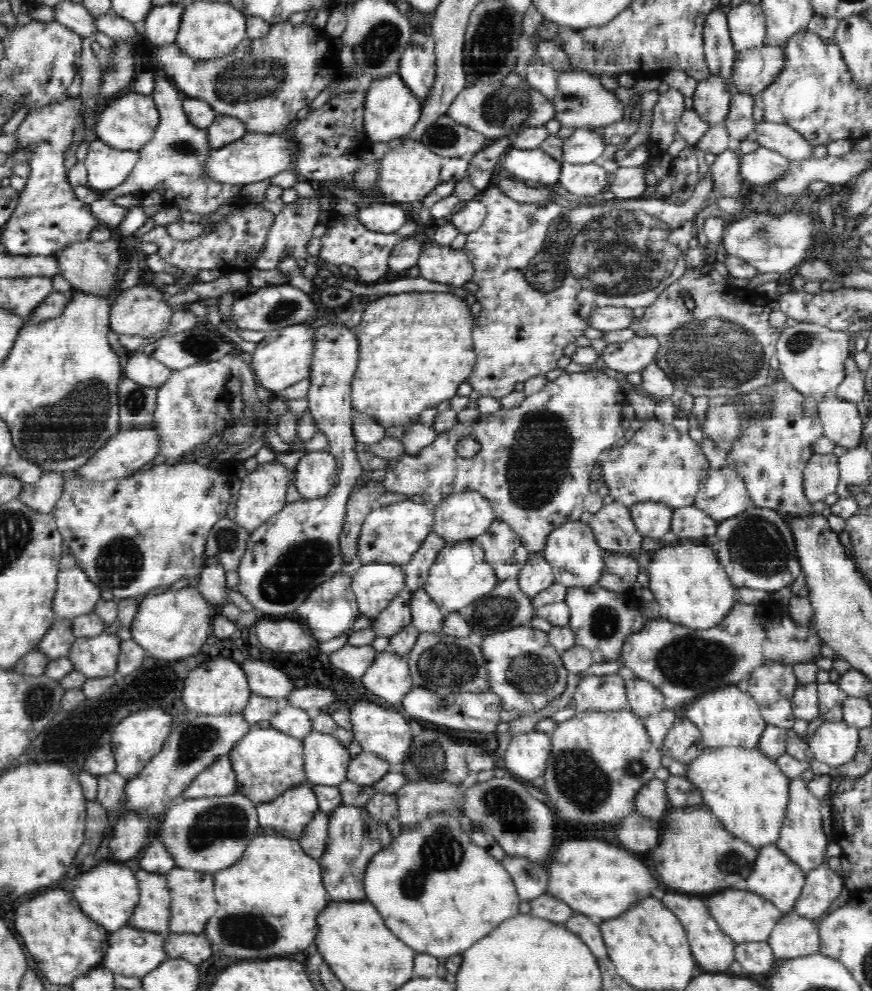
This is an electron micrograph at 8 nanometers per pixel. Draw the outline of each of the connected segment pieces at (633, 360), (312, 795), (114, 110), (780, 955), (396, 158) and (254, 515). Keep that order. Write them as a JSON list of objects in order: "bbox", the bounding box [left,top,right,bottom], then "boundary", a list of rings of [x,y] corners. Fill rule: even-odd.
[{"bbox":[602,337,662,374],"boundary":[[[638,337],[630,342],[609,344],[602,352],[606,366],[624,374],[645,371],[658,360],[662,348],[658,337]]]},{"bbox":[257,779,319,841],"boundary":[[[304,779],[272,800],[258,803],[257,813],[263,833],[275,833],[299,841],[319,808],[314,784]]]},{"bbox":[98,93,160,151],"boundary":[[[128,93],[107,101],[98,120],[98,138],[118,150],[139,151],[152,140],[160,122],[160,111],[151,94]]]},{"bbox":[768,912,821,960],"boundary":[[[796,912],[784,915],[773,930],[768,942],[776,960],[819,954],[821,946],[820,923],[800,916]]]},{"bbox":[378,138,445,206],"boundary":[[[410,138],[400,144],[390,146],[390,150],[386,151],[381,158],[378,186],[382,192],[382,198],[386,203],[398,203],[402,206],[415,203],[417,206],[422,206],[422,202],[430,195],[430,192],[443,181],[441,170],[444,162],[445,157]]]},{"bbox":[235,462,289,533],"boundary":[[[277,462],[258,466],[257,470],[249,474],[241,484],[238,500],[235,502],[235,523],[249,533],[264,526],[265,522],[268,522],[272,516],[287,505],[289,481],[288,470]]]}]

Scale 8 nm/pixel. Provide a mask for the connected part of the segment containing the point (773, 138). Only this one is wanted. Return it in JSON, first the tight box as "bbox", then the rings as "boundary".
{"bbox":[752,122,814,162],"boundary":[[[756,122],[752,138],[761,147],[769,148],[800,162],[814,158],[814,145],[790,125],[774,122]]]}

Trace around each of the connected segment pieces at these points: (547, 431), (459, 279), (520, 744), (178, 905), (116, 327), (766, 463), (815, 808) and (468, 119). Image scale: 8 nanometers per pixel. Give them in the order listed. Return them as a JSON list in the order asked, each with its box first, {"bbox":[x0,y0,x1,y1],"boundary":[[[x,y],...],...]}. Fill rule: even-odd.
[{"bbox":[377,368,627,559],"boundary":[[[591,368],[585,372],[563,373],[557,379],[548,381],[548,384],[544,386],[540,392],[527,396],[526,402],[515,410],[503,409],[501,412],[494,414],[493,416],[481,415],[478,422],[466,426],[466,424],[458,424],[454,426],[452,430],[448,430],[445,434],[440,434],[438,439],[427,448],[422,449],[417,455],[402,454],[395,460],[389,460],[389,466],[384,474],[384,478],[379,482],[377,492],[379,496],[388,496],[390,494],[402,493],[407,496],[423,496],[426,504],[435,506],[446,500],[448,496],[453,493],[457,493],[466,489],[470,489],[479,492],[494,509],[495,520],[507,524],[511,531],[515,533],[515,536],[520,540],[522,547],[528,551],[530,559],[537,559],[543,556],[543,552],[546,549],[547,541],[555,532],[556,528],[560,528],[562,524],[569,522],[578,522],[582,512],[585,511],[583,507],[584,498],[589,494],[588,488],[590,488],[591,481],[589,480],[591,471],[598,460],[598,457],[604,456],[609,450],[612,450],[617,445],[623,442],[625,436],[625,429],[621,425],[623,416],[621,414],[622,406],[627,401],[626,392],[620,387],[620,383],[616,379],[608,376],[606,372],[600,371],[600,369]],[[465,439],[474,439],[480,448],[476,451],[476,454],[472,456],[462,456],[458,453],[458,443]]]},{"bbox":[417,241,474,290],"boundary":[[[434,241],[425,243],[417,264],[419,276],[450,286],[452,290],[466,290],[466,286],[474,282],[474,265],[463,251],[453,250],[450,246],[438,246]]]},{"bbox":[505,729,552,780],"boundary":[[[533,729],[512,735],[506,748],[505,769],[515,778],[532,780],[544,774],[548,757],[552,748],[550,733]]]},{"bbox":[166,868,221,936],"boundary":[[[174,868],[166,873],[169,892],[172,897],[171,917],[167,932],[174,936],[194,935],[205,932],[206,924],[214,918],[214,914],[221,908],[215,899],[215,876],[205,872],[194,872]]]},{"bbox":[110,284,174,341],"boundary":[[[137,284],[124,289],[116,298],[110,310],[110,328],[116,333],[139,334],[150,337],[153,341],[170,332],[174,318],[174,305],[168,304],[168,295],[155,285]]]},{"bbox":[726,369,825,520],"boundary":[[[772,369],[767,380],[750,392],[732,396],[728,406],[738,416],[738,436],[729,442],[730,450],[726,453],[727,468],[738,474],[746,484],[749,497],[754,507],[769,508],[777,511],[787,520],[812,519],[818,516],[816,508],[807,501],[803,493],[803,475],[810,458],[816,453],[817,443],[825,437],[818,417],[819,399],[806,395],[794,388],[778,369]]]},{"bbox":[776,778,828,875],"boundary":[[[794,778],[790,782],[790,804],[786,824],[776,848],[782,852],[788,860],[791,860],[802,872],[810,875],[810,872],[817,871],[824,866],[828,860],[828,834],[824,830],[824,820],[822,820],[822,802],[809,789],[808,782],[802,778]]]},{"bbox":[446,68,558,147],"boundary":[[[515,68],[503,78],[487,77],[467,84],[450,103],[446,114],[490,141],[510,140],[514,147],[522,132],[531,127],[545,127],[550,120],[556,119],[558,105],[554,99],[530,86],[526,76],[521,76]]]}]

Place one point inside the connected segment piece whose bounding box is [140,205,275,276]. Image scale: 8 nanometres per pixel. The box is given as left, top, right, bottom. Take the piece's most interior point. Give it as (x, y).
(233, 247)

